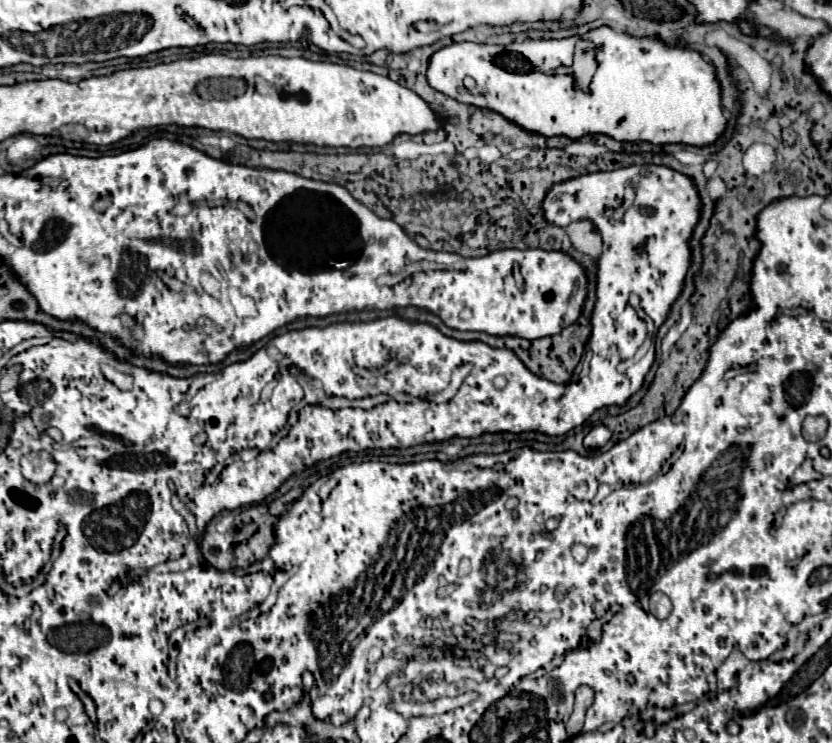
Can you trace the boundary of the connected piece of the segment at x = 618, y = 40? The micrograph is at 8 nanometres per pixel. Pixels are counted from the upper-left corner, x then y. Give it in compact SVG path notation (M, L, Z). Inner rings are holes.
M598 28L598 30L592 30L590 32L590 40L596 44L596 74L592 76L592 84L590 84L590 92L580 92L580 90L574 90L572 84L570 84L570 78L566 74L556 74L554 70L560 68L560 66L570 66L572 64L572 56L574 56L574 46L576 46L576 38L564 38L564 40L524 40L524 42L512 42L510 46L472 46L472 42L454 42L442 50L438 50L432 58L430 58L430 66L428 66L428 82L434 90L458 100L458 102L464 102L464 104L470 104L470 106L478 106L478 108L488 108L492 112L498 112L502 114L506 120L522 126L524 130L528 132L536 132L536 134L542 134L546 138L550 136L566 136L566 138L572 138L572 140L578 140L582 136L588 136L588 134L604 134L604 136L610 136L614 140L620 142L636 142L645 141L652 142L652 144L690 144L690 146L706 146L706 144L712 144L716 142L716 138L724 132L726 128L726 118L722 114L722 104L720 104L720 86L714 78L716 70L712 64L708 64L702 54L694 52L694 50L688 50L688 48L682 48L682 46L666 46L662 44L660 40L656 38L634 38L626 32L614 32L610 28ZM470 76L474 78L476 82L476 88L474 90L466 90L464 86L464 78Z

